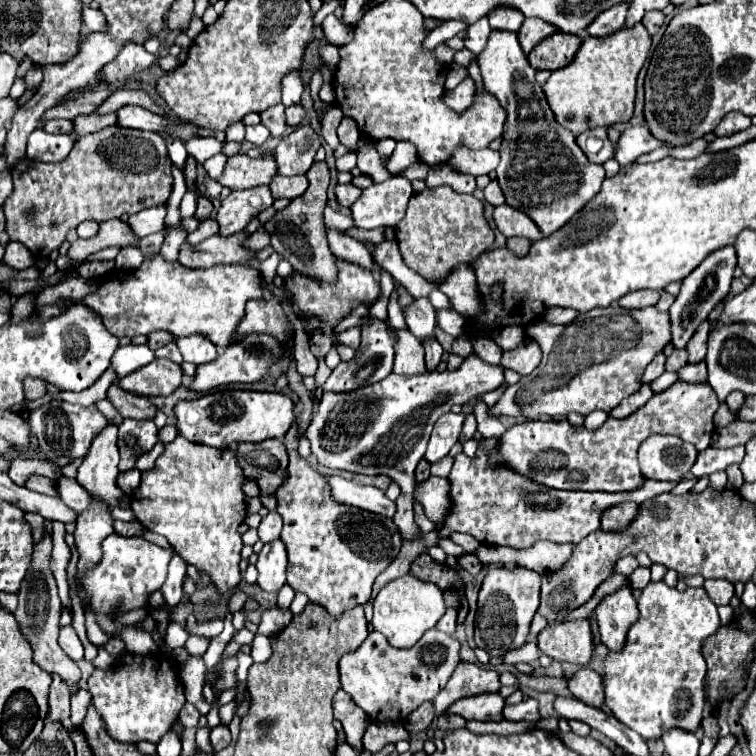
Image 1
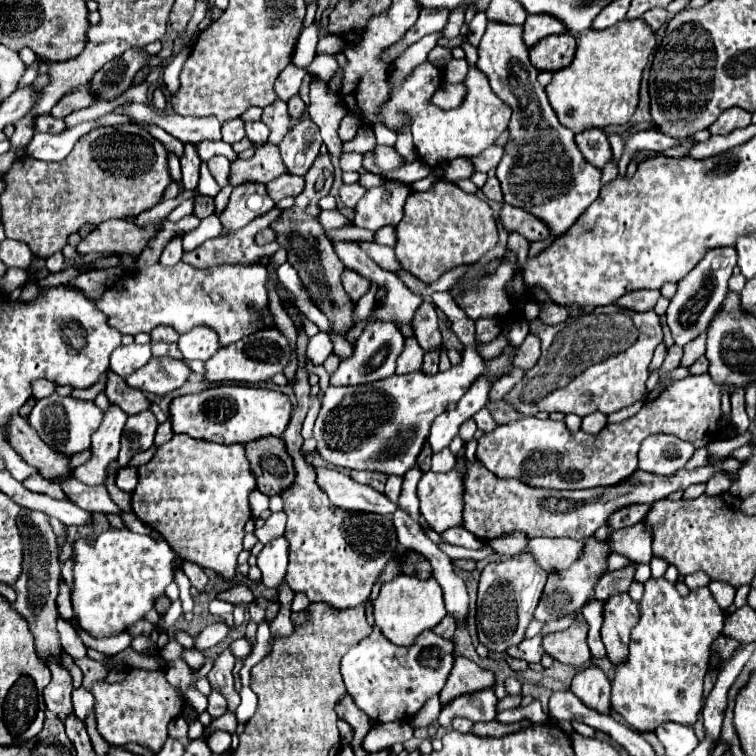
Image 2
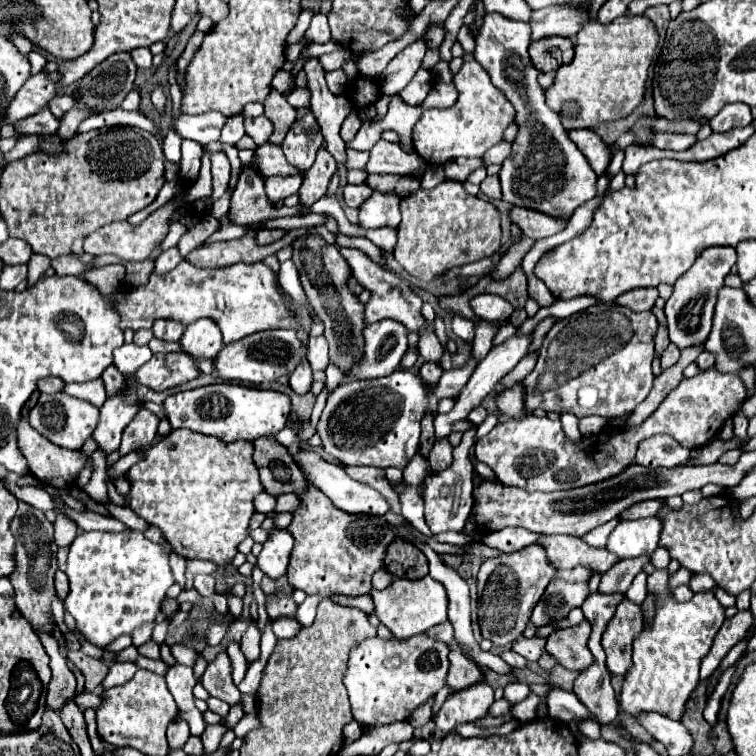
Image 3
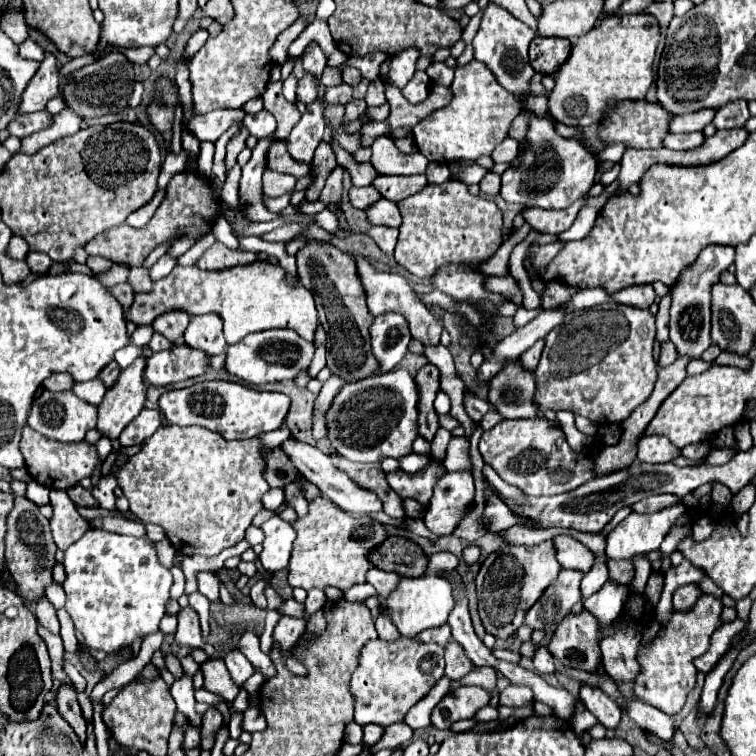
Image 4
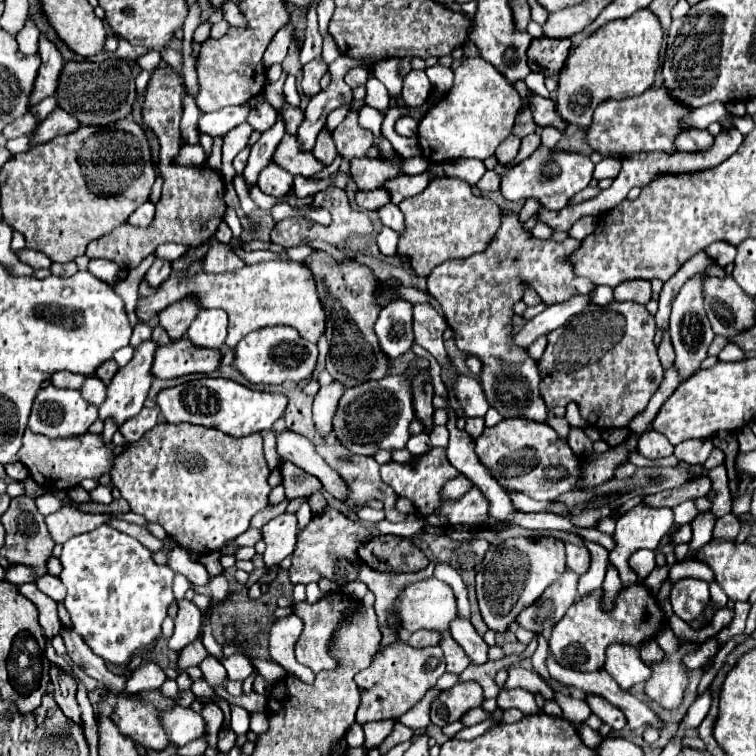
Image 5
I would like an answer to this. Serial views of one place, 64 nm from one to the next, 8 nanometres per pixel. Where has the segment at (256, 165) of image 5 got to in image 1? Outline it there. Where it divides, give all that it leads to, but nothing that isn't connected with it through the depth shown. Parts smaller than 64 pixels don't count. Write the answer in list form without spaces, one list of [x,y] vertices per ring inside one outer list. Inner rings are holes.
[[[268,186],[230,192],[230,196],[220,202],[220,208],[216,214],[216,222],[220,226],[218,234],[230,236],[238,230],[242,232],[244,226],[250,222],[250,218],[260,214],[268,206],[272,206],[272,196]]]

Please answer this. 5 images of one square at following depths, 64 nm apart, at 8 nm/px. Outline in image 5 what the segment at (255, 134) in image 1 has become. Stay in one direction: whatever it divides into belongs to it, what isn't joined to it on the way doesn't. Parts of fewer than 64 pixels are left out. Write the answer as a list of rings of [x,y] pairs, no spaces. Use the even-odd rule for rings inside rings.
[[[260,94],[258,96],[258,100],[260,100],[260,104],[254,108],[254,110],[250,110],[250,114],[248,114],[248,124],[256,130],[256,132],[266,132],[268,128],[272,128],[274,126],[274,120],[276,120],[276,110],[268,104],[268,100],[264,98],[264,94]]]

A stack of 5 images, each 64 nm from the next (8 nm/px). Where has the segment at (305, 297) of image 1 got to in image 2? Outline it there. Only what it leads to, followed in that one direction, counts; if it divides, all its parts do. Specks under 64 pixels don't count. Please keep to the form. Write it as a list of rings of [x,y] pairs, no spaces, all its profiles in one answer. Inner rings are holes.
[[[344,270],[342,272],[342,286],[348,292],[352,304],[356,304],[370,290],[370,280],[364,278],[364,276],[360,276],[354,270]]]

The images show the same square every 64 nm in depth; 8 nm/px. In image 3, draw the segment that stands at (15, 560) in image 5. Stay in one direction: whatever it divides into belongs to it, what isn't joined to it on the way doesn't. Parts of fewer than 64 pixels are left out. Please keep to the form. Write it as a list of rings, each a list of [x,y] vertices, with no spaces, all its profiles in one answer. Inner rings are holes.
[[[18,504],[18,512],[12,520],[12,532],[16,536],[16,570],[10,576],[10,582],[16,590],[14,602],[18,612],[22,612],[22,616],[26,616],[26,620],[30,618],[30,624],[34,628],[34,632],[46,632],[46,634],[54,634],[54,618],[52,618],[52,598],[56,594],[54,590],[54,574],[58,570],[58,560],[56,560],[56,552],[58,546],[54,544],[54,526],[44,518],[44,514],[40,510],[30,508],[28,504]]]

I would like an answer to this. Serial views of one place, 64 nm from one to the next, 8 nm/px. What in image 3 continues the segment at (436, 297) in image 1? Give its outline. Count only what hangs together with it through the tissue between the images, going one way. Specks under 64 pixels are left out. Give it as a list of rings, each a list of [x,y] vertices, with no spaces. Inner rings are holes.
[[[450,312],[450,316],[452,316],[452,330],[454,330],[454,334],[472,346],[472,340],[474,340],[474,324],[470,320],[466,320],[458,312]],[[470,354],[462,368],[444,372],[434,388],[428,388],[428,384],[424,384],[418,374],[408,370],[396,370],[384,378],[358,380],[336,386],[328,394],[326,408],[316,424],[316,434],[322,440],[322,448],[344,466],[404,468],[418,452],[420,420],[426,414],[438,414],[438,402],[442,398],[456,400],[476,366],[478,362]]]

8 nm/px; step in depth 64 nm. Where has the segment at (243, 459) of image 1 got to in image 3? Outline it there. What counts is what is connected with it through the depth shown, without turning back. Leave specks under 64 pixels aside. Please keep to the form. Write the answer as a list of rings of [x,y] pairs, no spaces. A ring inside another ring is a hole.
[[[268,436],[258,438],[252,444],[254,444],[254,464],[262,474],[264,492],[280,496],[284,492],[306,490],[306,478],[302,476],[302,470],[298,468],[286,446]]]

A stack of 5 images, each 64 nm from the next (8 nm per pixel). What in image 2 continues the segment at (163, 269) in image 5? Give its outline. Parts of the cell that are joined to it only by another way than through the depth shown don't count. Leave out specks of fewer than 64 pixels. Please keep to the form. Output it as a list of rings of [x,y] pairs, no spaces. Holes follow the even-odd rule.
[[[176,234],[168,244],[166,248],[162,250],[162,256],[160,256],[160,264],[162,266],[174,266],[180,262],[184,250],[182,250],[182,236]]]

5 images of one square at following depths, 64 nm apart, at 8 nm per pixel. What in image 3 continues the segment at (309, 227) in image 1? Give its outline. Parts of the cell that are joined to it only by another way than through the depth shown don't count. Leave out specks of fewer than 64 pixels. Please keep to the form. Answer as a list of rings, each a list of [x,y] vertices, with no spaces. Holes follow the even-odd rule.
[[[320,148],[318,156],[316,156],[316,162],[312,164],[310,172],[304,174],[304,184],[298,192],[300,204],[302,204],[300,216],[310,214],[310,206],[326,194],[326,188],[330,184],[330,178],[334,176],[334,172],[336,172],[334,158],[330,156],[330,152],[326,152],[326,148]],[[306,234],[292,242],[292,262],[298,268],[304,292],[322,318],[326,330],[324,336],[330,344],[330,360],[342,370],[350,370],[362,358],[362,330],[364,330],[364,306],[358,296],[350,292],[346,280],[350,276],[350,266],[342,258],[336,246],[328,244],[320,234]]]

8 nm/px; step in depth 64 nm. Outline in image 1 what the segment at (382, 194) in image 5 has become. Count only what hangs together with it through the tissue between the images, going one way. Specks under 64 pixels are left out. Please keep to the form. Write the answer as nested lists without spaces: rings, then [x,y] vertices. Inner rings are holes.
[[[338,184],[338,186],[336,186],[336,190],[334,190],[338,204],[342,204],[342,206],[346,206],[346,208],[350,208],[350,206],[358,200],[360,192],[362,192],[362,190],[360,190],[360,188],[356,188],[356,186],[352,186],[352,184],[346,184],[346,186]]]

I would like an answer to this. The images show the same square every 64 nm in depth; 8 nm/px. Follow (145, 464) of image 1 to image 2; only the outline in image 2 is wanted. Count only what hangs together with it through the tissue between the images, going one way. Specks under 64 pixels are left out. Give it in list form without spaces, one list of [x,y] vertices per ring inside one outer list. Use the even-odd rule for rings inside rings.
[[[153,445],[150,449],[134,455],[130,460],[128,467],[138,467],[148,463],[156,453],[156,449],[157,447]]]

